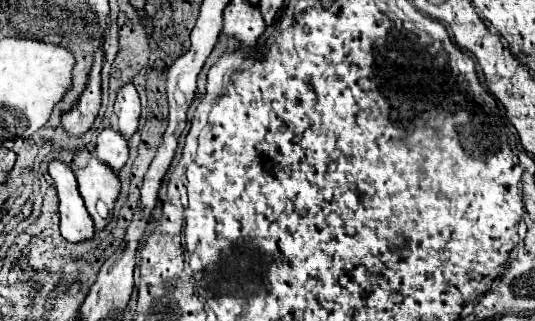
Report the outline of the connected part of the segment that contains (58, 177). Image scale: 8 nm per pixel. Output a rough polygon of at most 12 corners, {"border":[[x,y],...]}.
{"border":[[50,163],[60,197],[60,233],[70,243],[94,237],[72,169]]}

